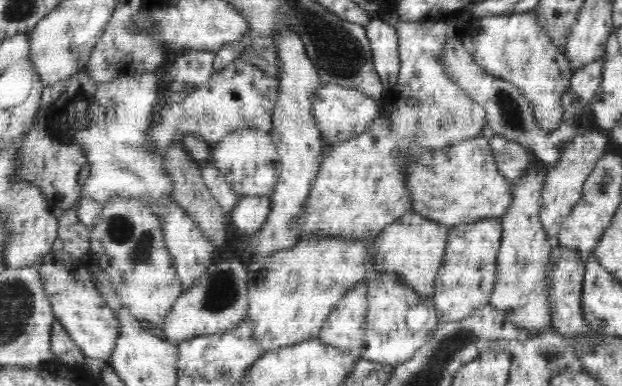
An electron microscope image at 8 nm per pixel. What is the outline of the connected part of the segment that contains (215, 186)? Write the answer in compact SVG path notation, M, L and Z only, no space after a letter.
M208 160L200 168L206 187L212 192L212 196L218 201L223 211L230 216L231 211L240 199L240 195L231 188L230 182L226 176L222 175L214 162Z

